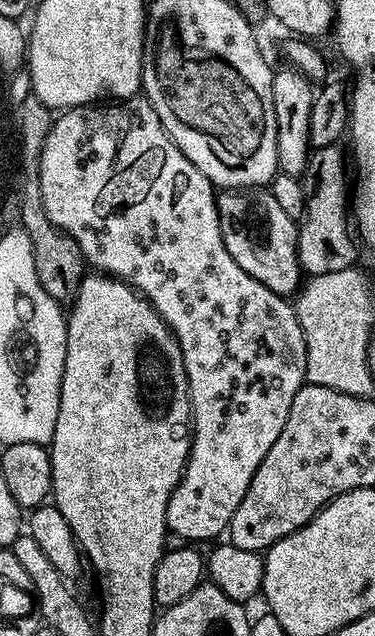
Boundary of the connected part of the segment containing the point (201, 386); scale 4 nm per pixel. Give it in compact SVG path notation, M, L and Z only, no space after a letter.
M131 98L121 102L84 104L80 108L65 109L59 116L62 117L59 120L57 117L51 123L38 163L38 181L44 210L52 223L58 228L63 228L76 242L76 246L80 246L82 259L91 269L109 274L115 280L123 280L136 289L162 315L164 322L173 330L176 342L180 342L190 391L192 435L186 469L182 472L176 490L172 490L172 498L168 498L166 527L173 535L175 532L182 542L214 539L217 541L219 539L217 536L221 532L223 535L229 529L232 514L236 514L236 506L240 506L244 494L248 494L248 482L252 482L252 474L256 474L260 462L264 462L264 454L268 454L276 438L280 438L280 430L284 430L284 422L288 422L288 414L292 410L292 398L296 398L303 384L307 383L304 334L301 333L293 303L287 297L278 296L272 290L268 290L268 286L256 282L244 270L240 270L240 266L236 266L236 258L232 258L232 254L228 254L228 246L224 246L215 185L210 183L210 179L204 173L196 170L196 166L192 166L192 162L188 162L186 155L175 146L149 100Z

